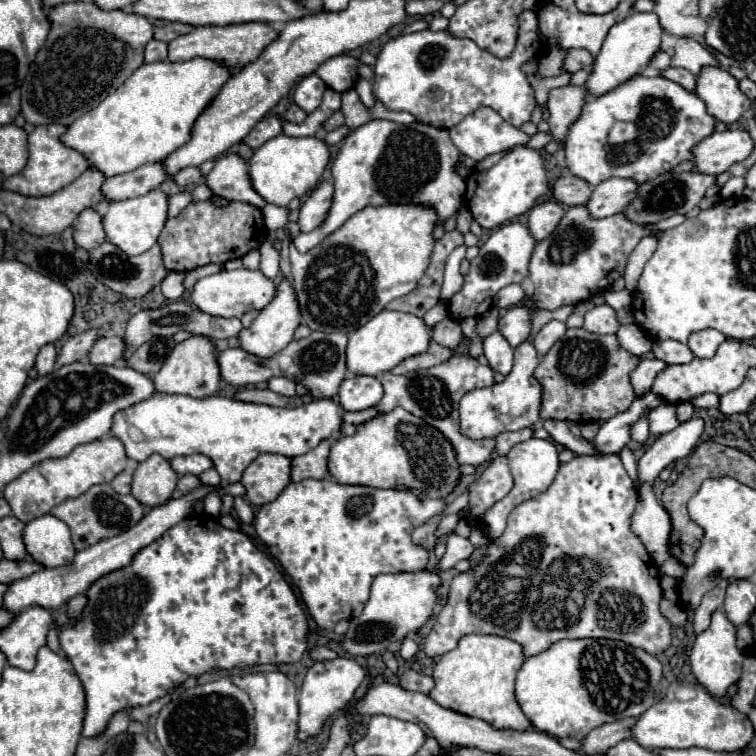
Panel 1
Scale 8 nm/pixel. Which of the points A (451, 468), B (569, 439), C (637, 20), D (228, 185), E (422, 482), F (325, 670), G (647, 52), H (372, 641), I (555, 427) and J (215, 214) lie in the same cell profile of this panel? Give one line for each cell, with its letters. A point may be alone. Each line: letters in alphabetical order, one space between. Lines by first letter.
A E
B I
C G
D
F
H
J

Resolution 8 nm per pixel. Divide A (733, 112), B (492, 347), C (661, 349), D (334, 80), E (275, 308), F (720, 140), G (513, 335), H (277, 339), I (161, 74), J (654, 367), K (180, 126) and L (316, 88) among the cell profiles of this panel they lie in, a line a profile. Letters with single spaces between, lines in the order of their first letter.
A
B
C
D
E H
F
G
I K
J
L

